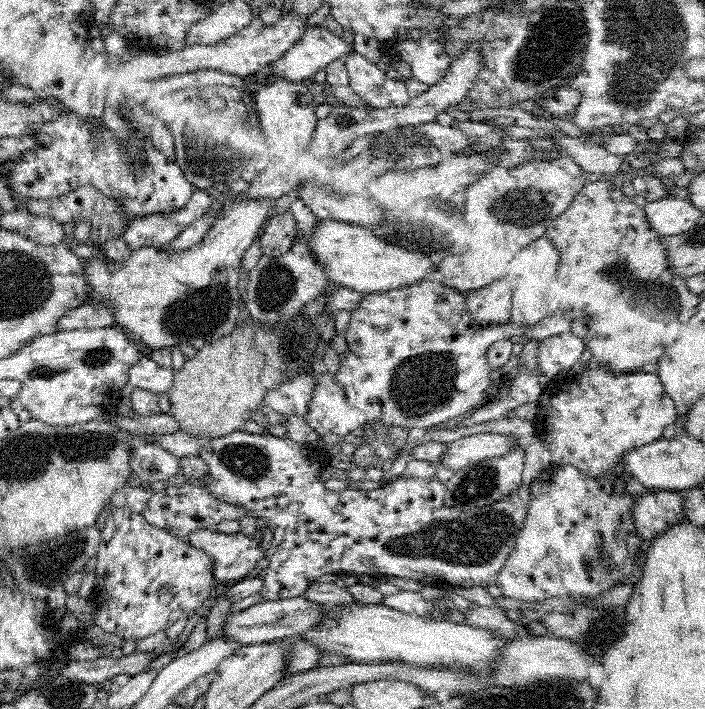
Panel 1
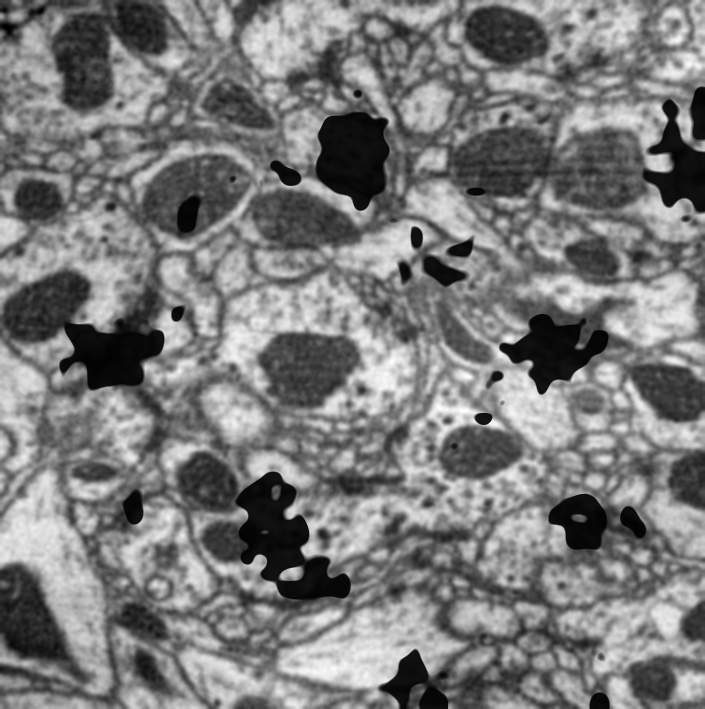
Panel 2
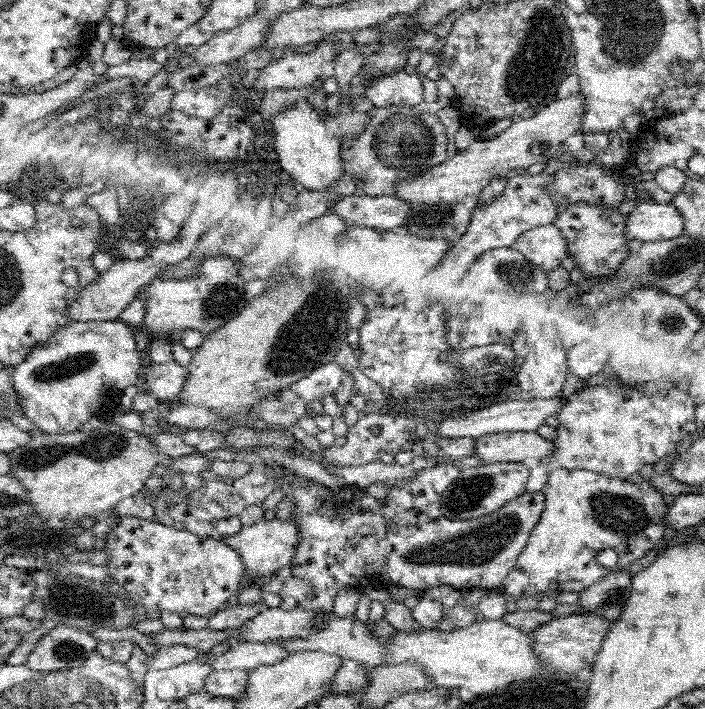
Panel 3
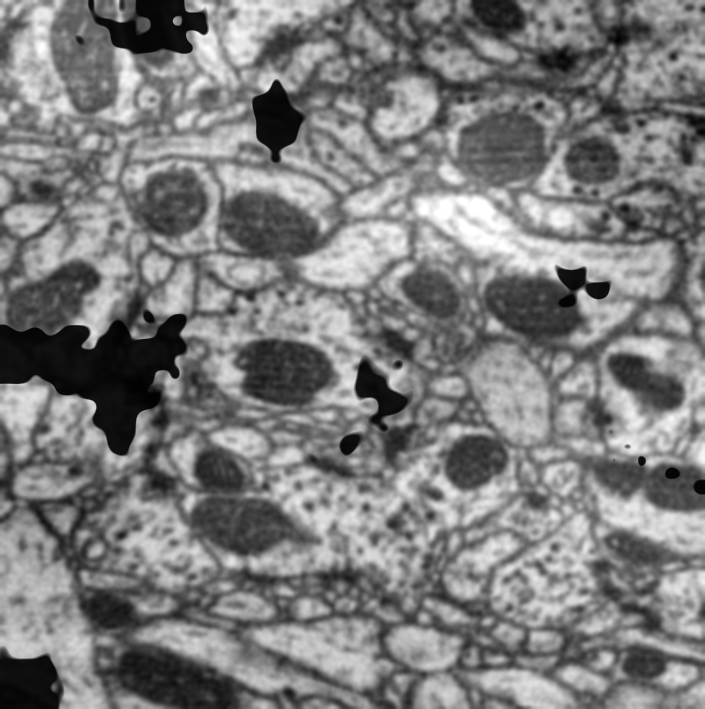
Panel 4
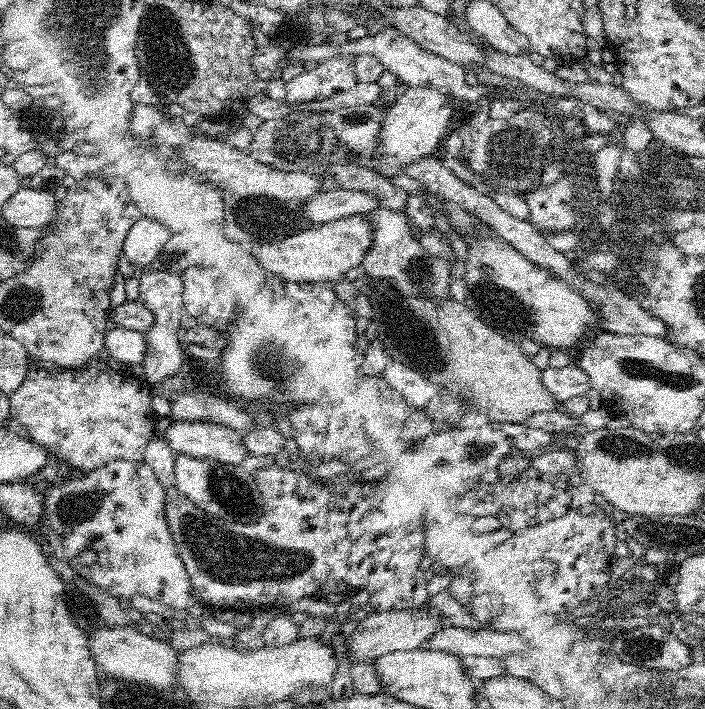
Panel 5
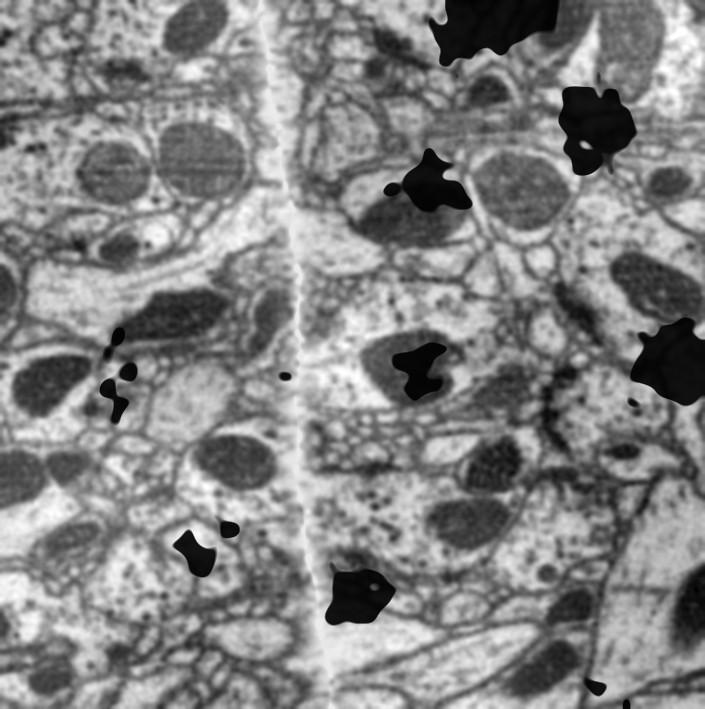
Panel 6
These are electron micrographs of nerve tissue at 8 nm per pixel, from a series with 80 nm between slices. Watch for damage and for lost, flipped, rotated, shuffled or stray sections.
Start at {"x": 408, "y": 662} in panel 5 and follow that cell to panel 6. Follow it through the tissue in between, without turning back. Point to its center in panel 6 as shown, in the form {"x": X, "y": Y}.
{"x": 243, "y": 705}

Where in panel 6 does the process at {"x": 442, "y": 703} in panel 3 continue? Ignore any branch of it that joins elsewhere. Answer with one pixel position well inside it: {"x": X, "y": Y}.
{"x": 372, "y": 705}

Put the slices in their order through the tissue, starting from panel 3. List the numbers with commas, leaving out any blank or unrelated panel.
3, 5, 1, 4, 6, 2

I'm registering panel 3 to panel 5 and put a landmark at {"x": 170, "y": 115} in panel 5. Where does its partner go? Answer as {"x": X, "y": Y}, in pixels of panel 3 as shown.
{"x": 533, "y": 114}

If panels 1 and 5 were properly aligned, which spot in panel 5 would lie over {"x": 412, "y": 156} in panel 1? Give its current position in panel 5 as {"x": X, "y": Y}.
{"x": 277, "y": 153}

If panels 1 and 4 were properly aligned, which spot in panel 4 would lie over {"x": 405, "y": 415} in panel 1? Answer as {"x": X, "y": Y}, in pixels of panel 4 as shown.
{"x": 299, "y": 397}

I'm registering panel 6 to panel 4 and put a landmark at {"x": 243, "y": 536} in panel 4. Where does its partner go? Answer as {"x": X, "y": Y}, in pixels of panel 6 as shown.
{"x": 464, "y": 538}

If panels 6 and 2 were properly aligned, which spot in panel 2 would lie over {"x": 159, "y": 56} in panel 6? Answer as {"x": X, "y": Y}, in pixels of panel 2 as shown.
{"x": 545, "y": 56}

